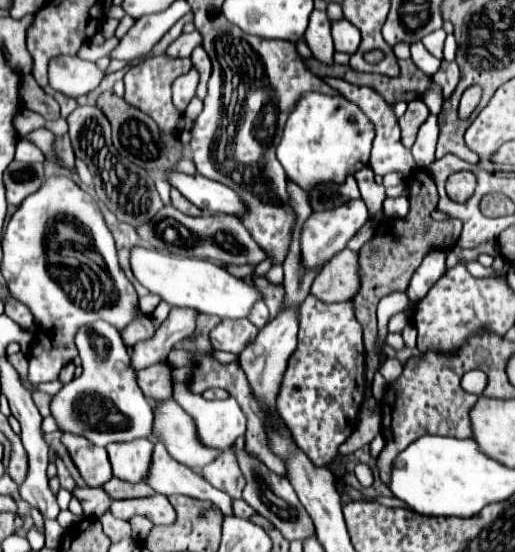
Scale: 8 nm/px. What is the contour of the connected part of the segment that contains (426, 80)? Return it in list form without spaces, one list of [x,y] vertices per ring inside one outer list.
[[[317,59],[305,61],[307,67],[317,77],[341,77],[349,83],[357,83],[360,86],[369,86],[383,96],[385,101],[393,106],[399,101],[409,103],[416,97],[422,98],[424,92],[432,83],[431,78],[423,73],[412,61],[408,59],[397,59],[400,67],[399,77],[383,77],[383,75],[369,75],[369,73],[357,73],[349,65],[325,65]]]

